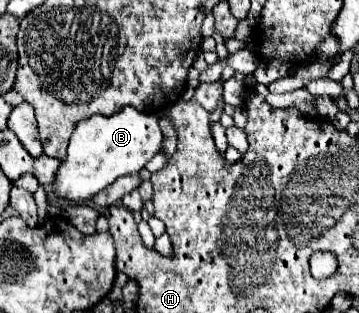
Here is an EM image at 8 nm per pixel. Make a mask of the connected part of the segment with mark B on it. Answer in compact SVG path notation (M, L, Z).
M123 107L111 117L95 115L77 123L69 149L67 159L61 163L53 191L59 197L67 197L75 203L83 203L91 199L95 193L109 187L117 177L139 173L145 163L161 149L163 133L159 127L159 119L151 113L137 111L135 107Z

